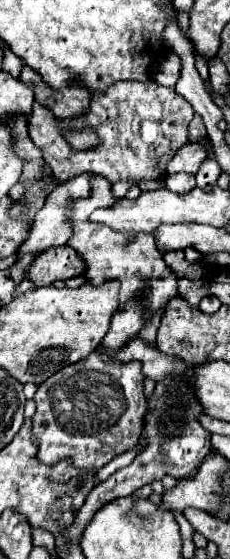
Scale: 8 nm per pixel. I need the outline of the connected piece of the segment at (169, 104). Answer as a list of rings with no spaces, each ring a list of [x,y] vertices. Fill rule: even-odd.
[[[117,82],[105,94],[93,94],[91,108],[73,120],[57,120],[51,110],[33,104],[33,112],[27,116],[27,130],[33,144],[43,152],[43,160],[51,166],[53,176],[65,182],[83,172],[95,172],[105,176],[109,182],[149,182],[161,180],[167,172],[167,164],[177,148],[189,142],[189,122],[193,118],[191,104],[173,88],[165,88],[151,82]],[[91,128],[99,136],[101,144],[85,152],[73,150],[63,138],[67,130]]]

